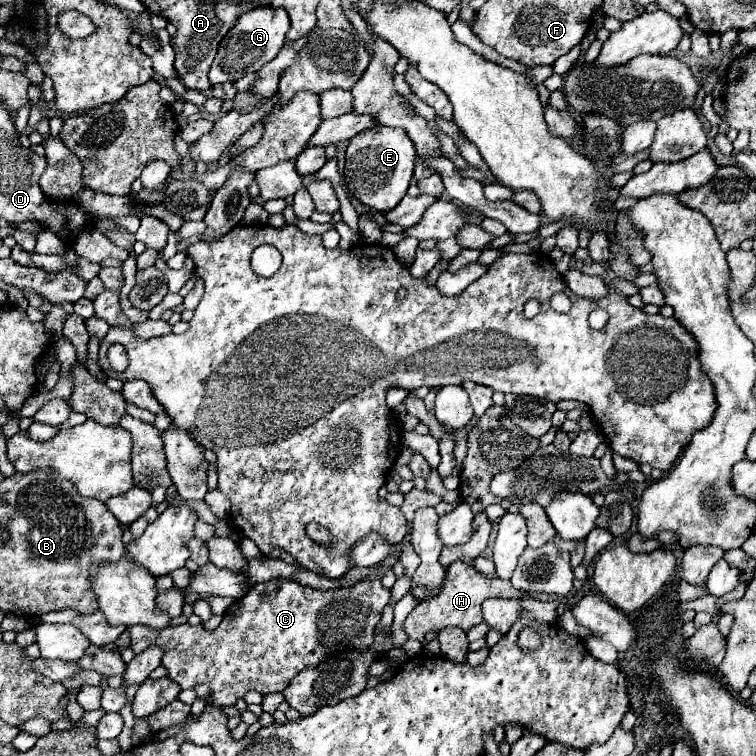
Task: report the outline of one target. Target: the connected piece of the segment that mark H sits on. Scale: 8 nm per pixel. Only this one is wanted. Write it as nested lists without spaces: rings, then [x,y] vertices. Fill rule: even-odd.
[[[456,561],[448,567],[448,577],[446,583],[440,591],[438,597],[434,597],[432,601],[422,601],[414,607],[414,611],[410,613],[410,617],[404,621],[404,631],[409,638],[423,641],[423,637],[427,633],[436,633],[442,627],[460,627],[462,631],[470,631],[474,625],[483,622],[482,603],[488,598],[526,598],[528,595],[522,591],[514,589],[510,585],[510,581],[502,581],[498,577],[486,577],[482,573],[478,573],[474,567]]]

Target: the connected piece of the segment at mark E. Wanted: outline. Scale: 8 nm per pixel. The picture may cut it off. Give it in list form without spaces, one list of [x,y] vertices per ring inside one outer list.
[[[384,125],[372,127],[352,137],[346,149],[346,169],[344,169],[346,187],[368,209],[378,213],[388,213],[406,195],[408,185],[412,181],[414,163],[416,163],[416,151],[406,131]]]

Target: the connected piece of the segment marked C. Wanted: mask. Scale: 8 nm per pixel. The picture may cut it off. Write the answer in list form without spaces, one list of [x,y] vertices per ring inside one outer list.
[[[272,579],[272,581],[266,581],[266,583],[256,583],[256,585],[252,585],[252,589],[250,589],[242,599],[236,599],[236,601],[232,603],[232,607],[226,609],[226,613],[224,613],[224,617],[222,617],[222,623],[220,623],[214,631],[206,631],[206,629],[202,629],[200,625],[192,627],[192,625],[188,625],[188,623],[186,623],[186,625],[178,625],[178,627],[166,627],[166,629],[162,629],[162,631],[154,631],[154,629],[150,629],[150,627],[136,625],[136,627],[130,629],[130,639],[132,639],[132,643],[134,643],[134,653],[144,651],[144,647],[148,647],[150,643],[158,643],[160,647],[164,647],[162,665],[168,669],[168,677],[170,677],[172,681],[176,681],[182,689],[188,689],[188,687],[196,689],[198,697],[204,699],[204,701],[210,703],[210,705],[216,705],[216,707],[232,707],[232,705],[236,705],[236,701],[242,699],[244,693],[250,691],[250,689],[258,691],[258,693],[264,693],[264,695],[276,693],[276,691],[284,691],[284,689],[288,687],[288,683],[292,681],[292,677],[296,677],[300,671],[304,671],[304,669],[308,669],[308,667],[316,667],[318,663],[325,661],[324,659],[336,655],[332,653],[341,653],[348,649],[366,651],[366,649],[374,643],[374,629],[376,629],[376,625],[378,625],[378,621],[380,621],[380,617],[382,617],[382,609],[384,609],[384,605],[386,605],[388,601],[390,601],[390,591],[384,589],[380,581],[372,581],[372,583],[360,581],[360,583],[356,583],[356,587],[340,587],[340,589],[336,589],[336,591],[316,591],[316,589],[310,589],[310,587],[300,587],[300,583],[296,583],[296,581]]]

